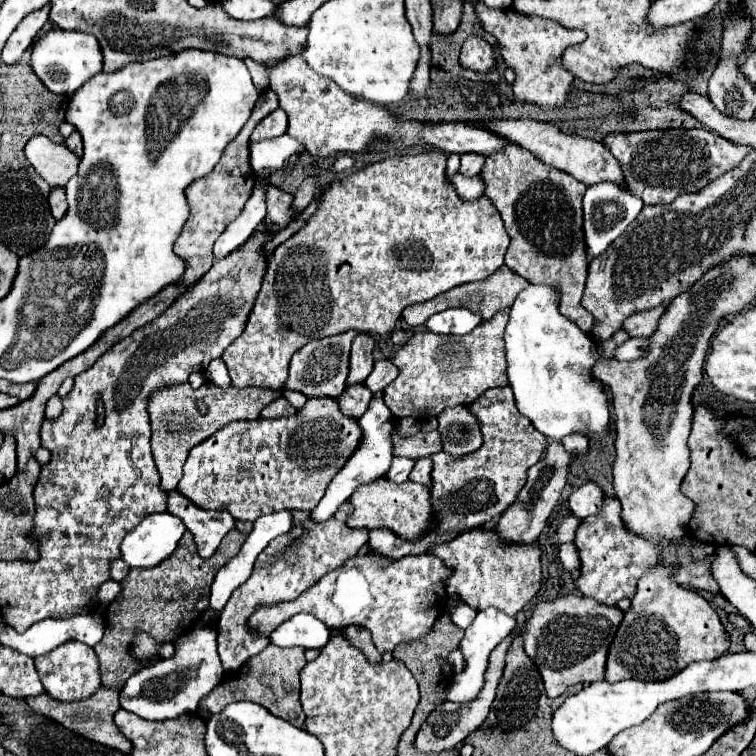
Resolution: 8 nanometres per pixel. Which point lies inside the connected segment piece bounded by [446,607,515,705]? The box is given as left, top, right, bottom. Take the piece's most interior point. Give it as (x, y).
(491, 626)

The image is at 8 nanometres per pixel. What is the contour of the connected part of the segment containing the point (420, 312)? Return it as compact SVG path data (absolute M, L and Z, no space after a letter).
M501 265L491 277L483 279L483 281L477 281L477 283L465 283L461 287L453 287L451 291L447 293L441 293L437 297L433 297L431 301L425 301L425 303L419 303L419 305L411 305L403 311L403 319L407 321L409 327L421 327L431 315L439 313L439 311L445 311L449 307L465 307L469 311L477 311L481 315L483 321L489 321L495 313L503 311L503 309L509 309L515 301L515 297L519 295L519 291L523 291L525 287L529 285L527 279L521 279L521 275L517 275L515 271L511 271L509 267Z

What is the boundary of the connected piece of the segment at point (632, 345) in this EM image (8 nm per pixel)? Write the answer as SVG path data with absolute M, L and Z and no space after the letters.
M631 337L629 341L625 341L617 353L615 353L615 359L619 361L631 361L631 359L637 359L645 353L647 349L647 337Z

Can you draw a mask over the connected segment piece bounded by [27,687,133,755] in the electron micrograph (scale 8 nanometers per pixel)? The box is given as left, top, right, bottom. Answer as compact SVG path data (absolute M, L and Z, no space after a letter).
M101 687L93 697L81 699L81 701L73 701L73 703L61 703L57 699L51 699L47 693L43 693L43 695L37 695L33 699L27 699L27 705L33 711L37 711L37 713L41 713L41 715L57 721L57 723L61 723L69 731L83 735L89 741L107 745L107 747L117 749L117 751L121 751L125 755L129 755L129 751L133 751L133 745L129 743L129 739L125 739L125 735L121 735L121 731L117 731L117 725L113 723L113 715L121 709L121 705L119 705L119 691L117 689Z

